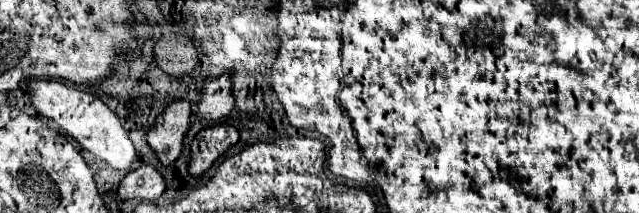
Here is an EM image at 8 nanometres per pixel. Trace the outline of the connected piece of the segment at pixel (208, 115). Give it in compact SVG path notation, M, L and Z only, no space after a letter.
M222 75L218 79L206 81L200 89L200 101L198 101L198 111L194 113L194 117L202 123L214 123L222 117L226 117L232 107L234 107L234 97L230 91L232 85L232 77L230 75Z

